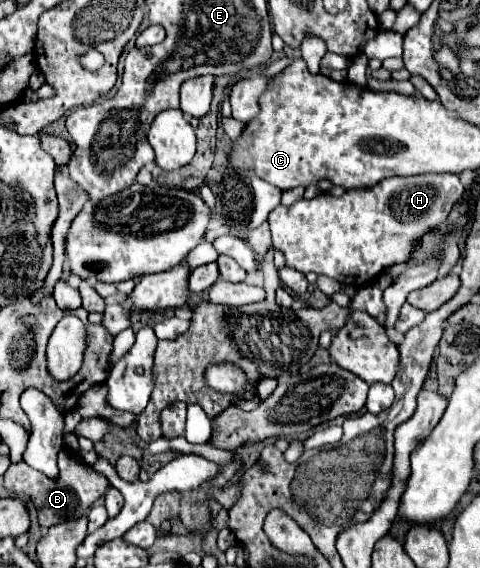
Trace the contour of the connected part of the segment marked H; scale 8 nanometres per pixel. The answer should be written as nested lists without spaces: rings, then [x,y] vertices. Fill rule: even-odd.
[[[411,175],[411,177],[391,177],[383,179],[377,185],[349,189],[343,197],[333,197],[327,193],[317,195],[315,199],[301,199],[293,203],[291,207],[279,205],[269,215],[271,235],[273,235],[273,247],[285,253],[287,265],[299,269],[301,273],[317,273],[327,275],[331,279],[341,281],[347,285],[363,287],[377,275],[381,275],[387,267],[407,261],[411,253],[411,245],[415,239],[419,239],[429,229],[441,227],[455,201],[463,195],[463,183],[459,175]]]

